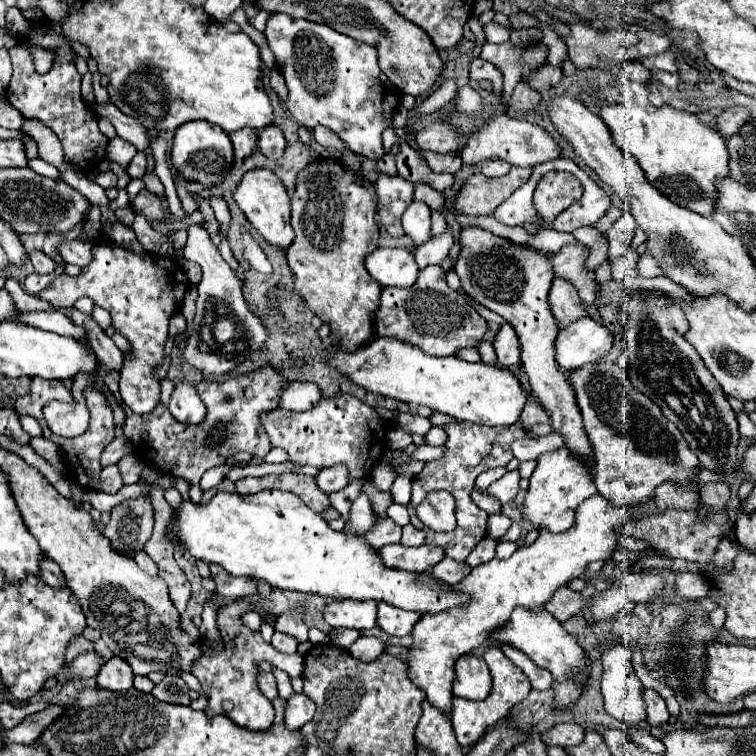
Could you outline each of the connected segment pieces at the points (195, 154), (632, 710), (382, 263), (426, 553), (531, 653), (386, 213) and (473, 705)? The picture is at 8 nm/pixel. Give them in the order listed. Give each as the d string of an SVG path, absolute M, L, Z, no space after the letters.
M192 121L178 127L170 155L176 171L184 179L206 183L206 185L220 183L222 175L232 167L232 143L228 133L206 121Z
M614 641L608 651L602 655L602 695L606 711L626 721L628 725L636 725L646 719L644 701L642 701L642 683L630 665L630 649Z
M376 249L366 257L366 269L382 287L412 287L418 265L408 249Z
M396 543L396 545L382 547L380 555L382 555L386 567L412 571L412 573L424 573L424 571L430 571L436 563L440 563L444 559L444 549L432 547L432 545L404 547L404 545Z
M516 607L512 611L510 621L498 627L490 637L496 639L500 645L512 645L522 653L526 653L536 665L546 667L556 681L562 681L570 671L580 669L584 661L584 651L580 649L578 641L568 631L564 631L562 623L556 621L556 617L552 617L544 607L532 607L532 609Z
M382 175L374 183L374 189L378 195L378 215L384 229L392 237L402 237L404 231L400 225L400 217L414 199L414 185L402 177Z
M490 645L484 653L484 661L488 663L490 667L490 673L492 673L492 691L490 695L484 699L484 701L472 701L468 699L462 699L462 697L454 697L452 701L452 715L450 715L450 721L452 721L452 727L454 727L454 733L456 733L456 739L462 747L472 747L478 739L484 737L484 733L488 731L488 727L494 727L498 721L504 719L504 715L518 703L522 703L528 693L530 693L530 683L528 683L528 677L504 655L504 651L498 647L498 645Z

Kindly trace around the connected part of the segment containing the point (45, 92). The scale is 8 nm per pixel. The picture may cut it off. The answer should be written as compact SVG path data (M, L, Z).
M48 21L34 23L34 25L36 25L36 31L32 41L42 41L44 49L56 51L54 65L46 75L38 75L34 71L34 63L28 51L22 45L12 47L10 59L12 59L14 73L6 89L6 99L22 113L22 117L38 117L44 125L48 125L58 135L70 165L76 165L82 171L94 171L106 159L108 137L100 133L98 117L94 109L82 101L82 95L80 95L82 77L74 67L74 53L62 35L56 35L50 27L42 27L42 25L48 25Z

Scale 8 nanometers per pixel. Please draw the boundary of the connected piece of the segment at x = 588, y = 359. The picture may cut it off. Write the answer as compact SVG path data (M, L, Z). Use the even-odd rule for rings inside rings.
M584 317L580 321L570 323L564 331L558 333L558 339L556 339L556 361L558 361L562 371L574 371L574 369L580 369L580 367L584 367L588 363L598 363L602 357L606 357L610 353L612 345L614 345L612 333L602 323L596 323L594 319Z

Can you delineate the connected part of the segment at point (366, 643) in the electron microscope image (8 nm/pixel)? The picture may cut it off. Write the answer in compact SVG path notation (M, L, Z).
M360 637L350 645L350 655L360 661L372 661L384 651L384 643L376 637Z

